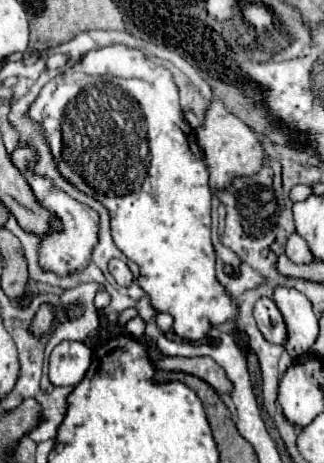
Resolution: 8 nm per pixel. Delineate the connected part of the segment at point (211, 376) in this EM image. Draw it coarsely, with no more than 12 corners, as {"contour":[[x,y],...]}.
{"contour":[[164,357],[158,371],[182,371],[204,379],[218,393],[232,383],[210,357]]}

